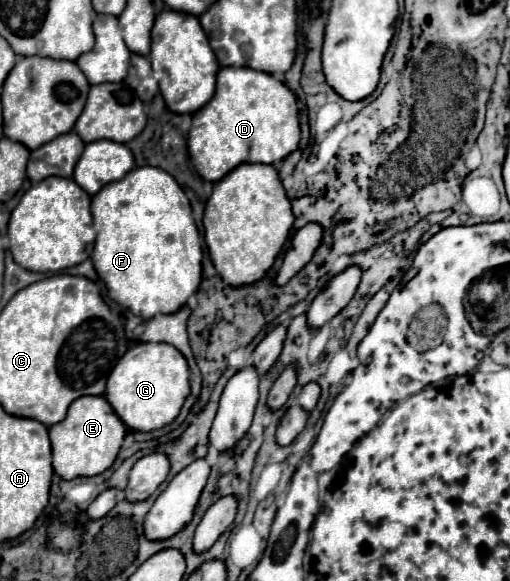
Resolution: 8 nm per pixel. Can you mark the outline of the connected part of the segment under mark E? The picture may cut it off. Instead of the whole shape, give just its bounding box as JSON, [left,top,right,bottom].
[49,396,127,480]

